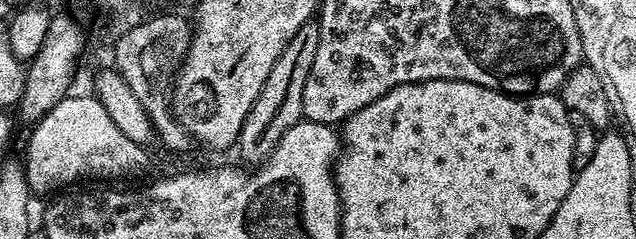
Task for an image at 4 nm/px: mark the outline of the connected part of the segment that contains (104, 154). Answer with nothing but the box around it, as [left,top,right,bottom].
[26,97,149,196]

